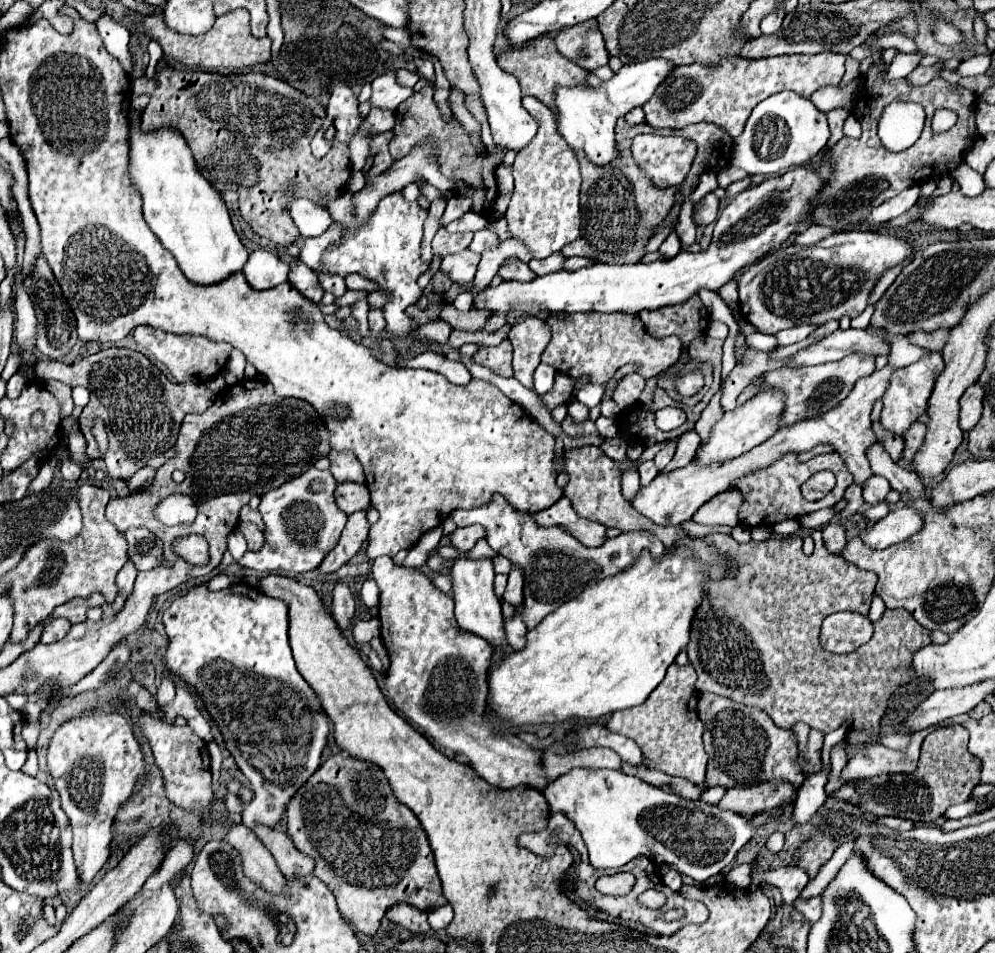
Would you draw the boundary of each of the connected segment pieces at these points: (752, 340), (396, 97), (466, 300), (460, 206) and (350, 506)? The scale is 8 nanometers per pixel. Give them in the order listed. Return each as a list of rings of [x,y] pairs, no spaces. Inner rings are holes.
[[[742,323],[740,325],[740,331],[746,335],[746,343],[754,349],[760,349],[760,351],[774,351],[778,347],[778,341],[774,341],[774,335],[764,335],[760,331],[754,331],[750,323]]]
[[[386,71],[384,75],[380,75],[372,81],[370,105],[372,105],[372,109],[396,111],[396,107],[402,101],[406,101],[410,95],[412,95],[412,89],[398,85],[394,79],[394,71]]]
[[[469,289],[463,290],[454,300],[453,305],[460,312],[468,312],[472,309],[473,298]]]
[[[458,195],[450,197],[448,205],[446,205],[446,211],[442,215],[442,225],[460,219],[468,211],[470,211],[470,197],[458,197]]]
[[[352,481],[338,483],[338,489],[334,491],[334,497],[338,501],[338,507],[346,515],[352,515],[352,513],[356,513],[360,509],[368,509],[370,507],[368,487],[360,485],[360,483],[352,483]]]

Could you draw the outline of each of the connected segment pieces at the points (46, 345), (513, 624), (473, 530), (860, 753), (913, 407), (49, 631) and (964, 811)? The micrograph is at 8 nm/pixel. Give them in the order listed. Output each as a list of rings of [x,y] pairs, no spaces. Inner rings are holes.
[[[40,255],[36,259],[34,271],[30,275],[24,275],[24,287],[30,293],[30,299],[34,303],[36,309],[36,317],[38,317],[38,343],[36,349],[40,353],[44,353],[50,359],[60,359],[66,353],[70,353],[70,349],[76,345],[78,335],[76,335],[76,317],[70,309],[70,305],[66,303],[58,281],[54,279],[54,273],[50,269],[50,265],[46,263],[46,259]]]
[[[518,605],[514,617],[510,617],[510,619],[504,621],[506,641],[508,641],[508,645],[510,645],[512,649],[522,649],[522,645],[526,643],[526,633],[528,633],[528,629],[526,629],[526,623],[522,621],[522,609],[524,609],[524,605]]]
[[[472,525],[472,527],[462,527],[462,529],[456,529],[452,533],[452,545],[462,551],[462,553],[468,553],[476,541],[484,539],[486,537],[486,531],[482,529],[482,525]]]
[[[940,725],[924,729],[920,733],[914,733],[910,739],[910,745],[904,751],[894,751],[884,745],[870,745],[870,747],[856,747],[852,757],[846,761],[840,777],[852,779],[866,779],[880,773],[912,773],[918,765],[918,751],[922,745],[922,739],[937,729]]]
[[[928,353],[926,357],[918,359],[918,363],[912,363],[904,369],[896,369],[896,373],[890,379],[890,385],[886,389],[884,399],[884,409],[882,409],[882,425],[884,429],[896,433],[896,435],[904,435],[904,431],[922,415],[926,413],[926,403],[930,397],[930,391],[934,389],[934,381],[940,375],[940,371],[944,369],[944,361],[940,353]]]
[[[50,619],[46,625],[44,625],[44,633],[42,633],[42,639],[40,643],[54,643],[54,641],[60,641],[66,637],[66,633],[70,631],[70,621],[66,619]]]
[[[968,800],[964,803],[953,805],[947,809],[944,814],[946,819],[961,819],[975,812],[978,804],[975,801]]]

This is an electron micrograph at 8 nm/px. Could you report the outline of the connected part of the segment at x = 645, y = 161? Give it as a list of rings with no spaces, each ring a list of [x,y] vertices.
[[[636,135],[632,141],[632,157],[654,187],[666,189],[684,183],[696,157],[696,145],[690,139],[674,135]]]

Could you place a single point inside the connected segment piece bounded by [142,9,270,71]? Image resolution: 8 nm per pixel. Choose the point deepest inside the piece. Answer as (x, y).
(229, 44)

